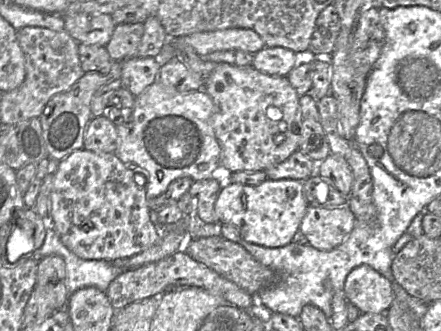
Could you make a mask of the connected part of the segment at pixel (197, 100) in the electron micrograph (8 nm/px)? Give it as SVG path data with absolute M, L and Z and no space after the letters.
M159 81L147 87L135 97L129 120L116 126L117 147L114 154L133 170L141 168L148 172L146 197L148 201L164 194L175 179L189 177L193 181L211 179L212 172L220 166L221 148L212 127L213 101L204 90L179 93L166 89Z

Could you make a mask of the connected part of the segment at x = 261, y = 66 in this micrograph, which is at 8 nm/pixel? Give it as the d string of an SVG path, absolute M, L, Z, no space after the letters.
M265 46L253 55L252 67L271 76L286 77L297 63L297 54L292 50Z

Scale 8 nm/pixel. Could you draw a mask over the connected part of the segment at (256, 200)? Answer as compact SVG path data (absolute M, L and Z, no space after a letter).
M266 179L256 186L224 183L214 205L216 222L235 226L248 243L265 247L282 247L294 241L308 203L303 194L303 181Z

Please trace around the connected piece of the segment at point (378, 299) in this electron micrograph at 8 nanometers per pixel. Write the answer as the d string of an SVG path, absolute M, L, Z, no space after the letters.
M366 264L348 274L344 292L347 300L363 313L386 313L395 298L392 283Z

